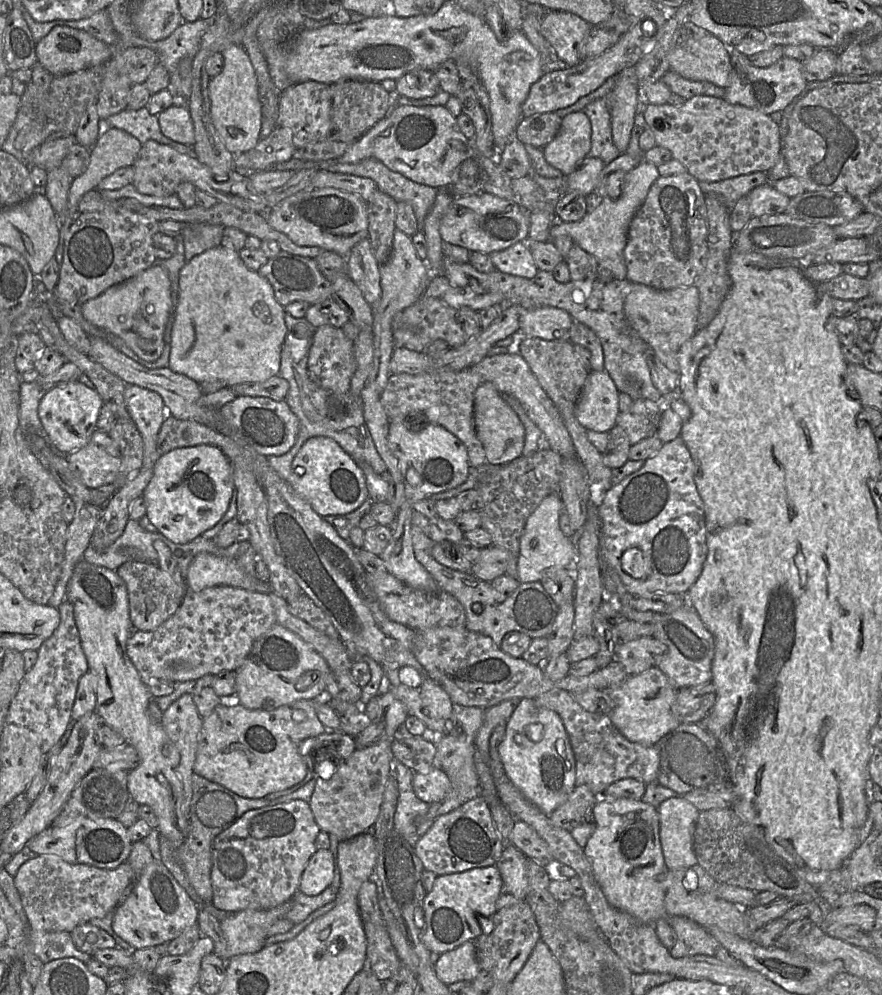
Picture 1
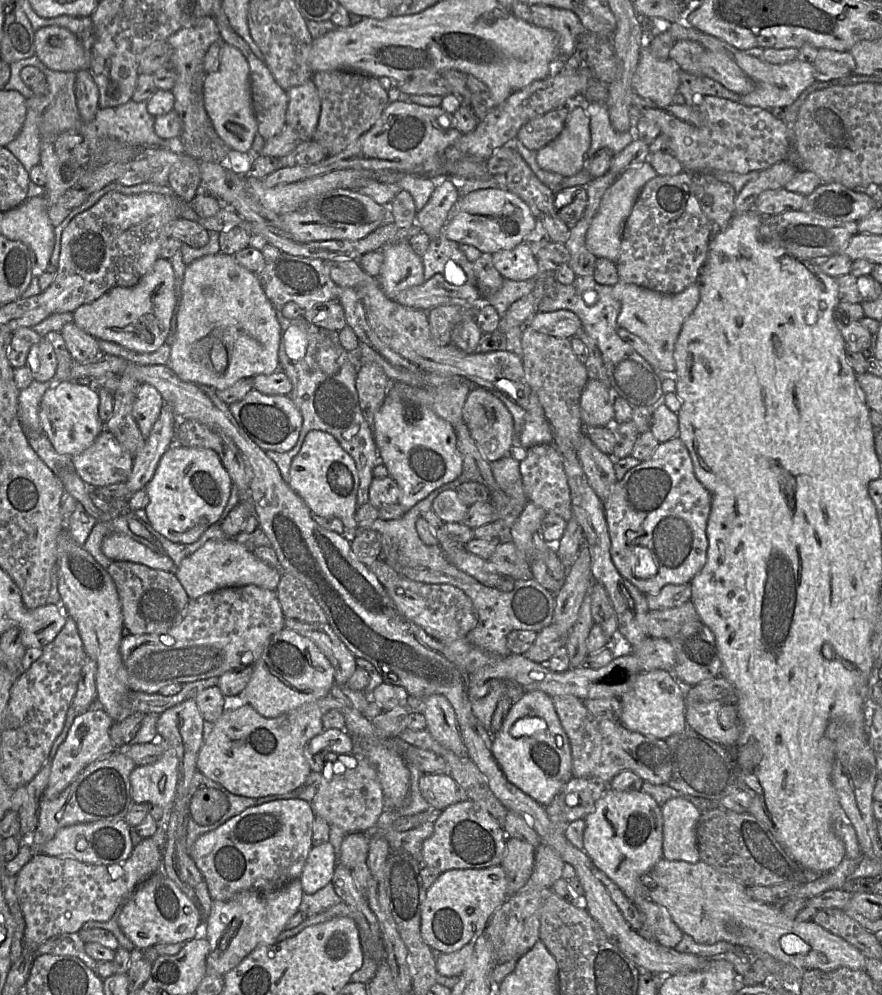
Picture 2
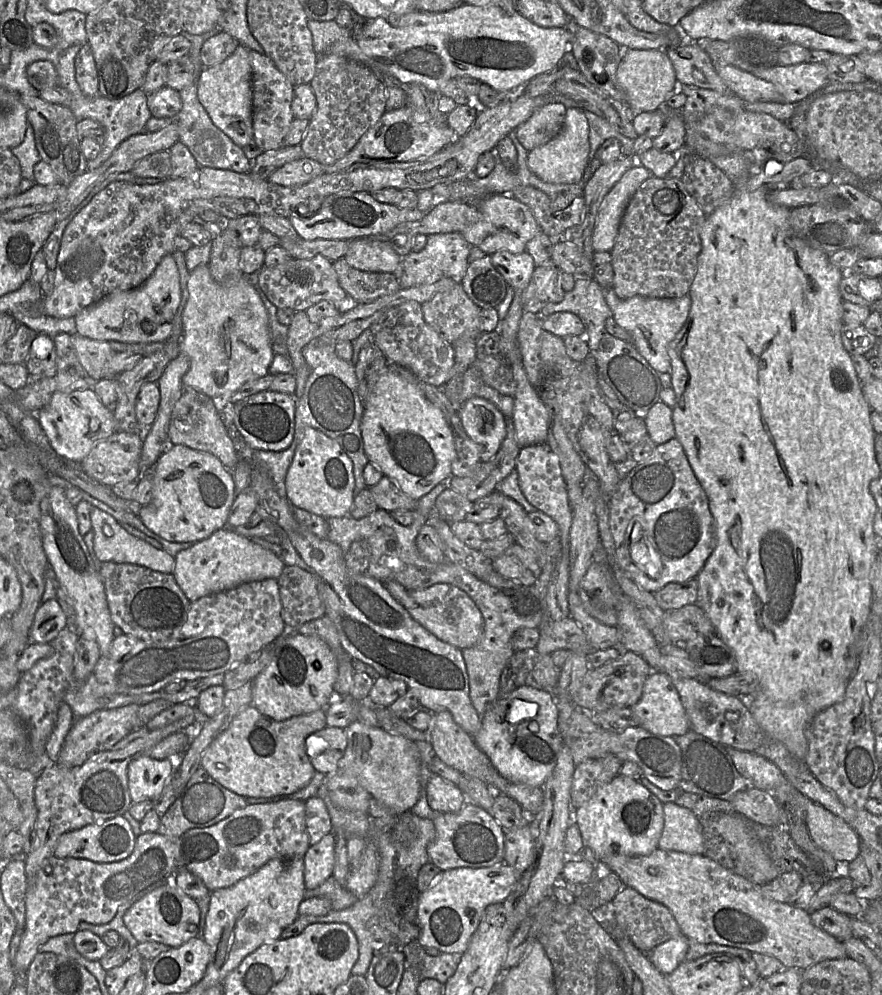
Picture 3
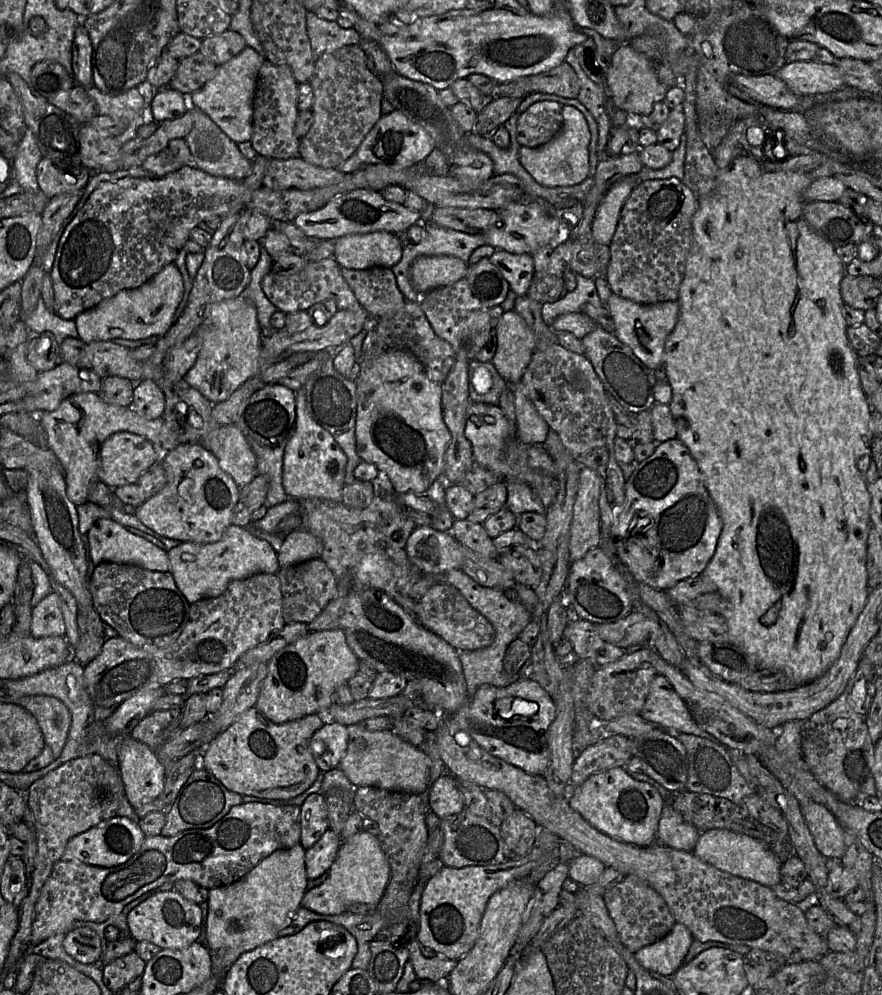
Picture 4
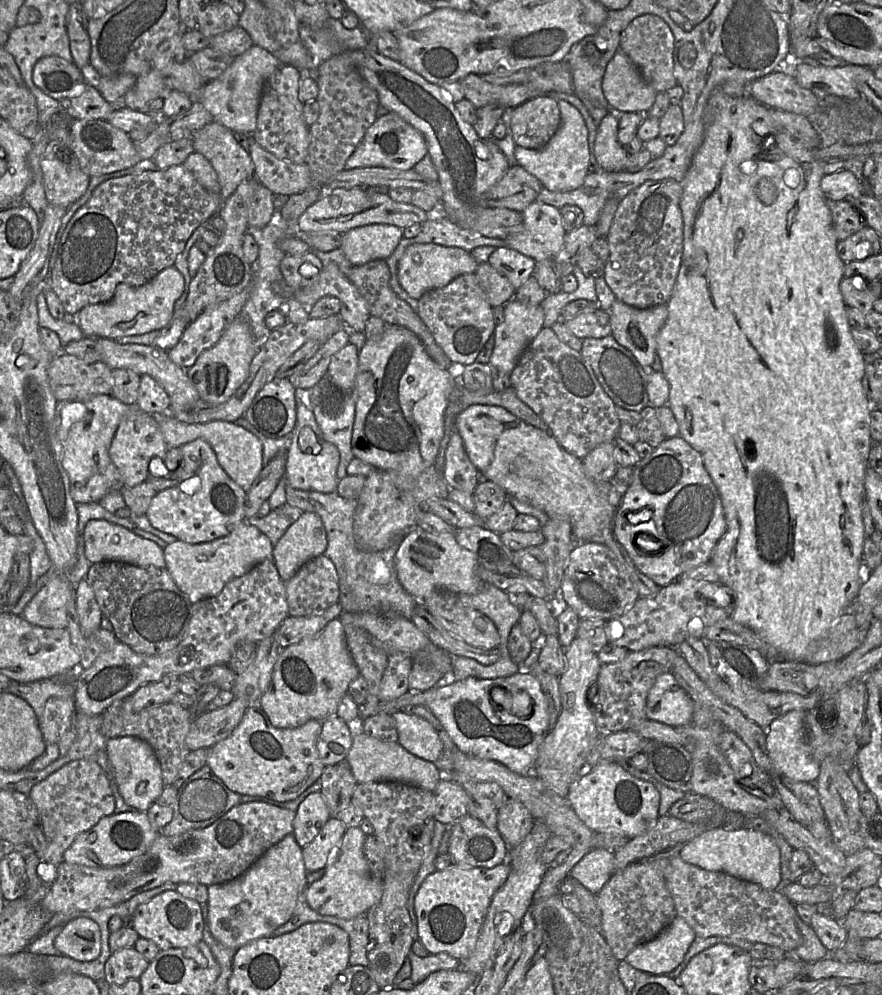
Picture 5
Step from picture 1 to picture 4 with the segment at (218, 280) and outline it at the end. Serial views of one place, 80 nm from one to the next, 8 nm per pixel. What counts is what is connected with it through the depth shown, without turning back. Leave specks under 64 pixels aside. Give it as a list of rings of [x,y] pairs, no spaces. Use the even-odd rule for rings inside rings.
[[[241,295],[212,303],[206,308],[198,332],[203,338],[203,345],[184,379],[209,401],[216,404],[226,400],[257,373],[262,338],[256,307]]]

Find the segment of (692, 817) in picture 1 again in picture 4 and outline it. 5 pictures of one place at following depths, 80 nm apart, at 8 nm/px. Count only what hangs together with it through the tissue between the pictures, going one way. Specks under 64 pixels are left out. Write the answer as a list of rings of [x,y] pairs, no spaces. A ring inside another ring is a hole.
[[[663,805],[656,839],[659,844],[680,851],[692,852],[700,832],[670,805]]]

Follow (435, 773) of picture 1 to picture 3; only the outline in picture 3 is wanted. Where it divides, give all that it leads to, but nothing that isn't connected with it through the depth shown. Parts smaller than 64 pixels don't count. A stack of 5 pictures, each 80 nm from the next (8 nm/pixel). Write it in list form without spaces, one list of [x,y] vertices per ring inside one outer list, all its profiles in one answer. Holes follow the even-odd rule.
[[[439,775],[430,778],[426,791],[429,806],[436,813],[458,812],[465,805],[462,791],[454,783]]]

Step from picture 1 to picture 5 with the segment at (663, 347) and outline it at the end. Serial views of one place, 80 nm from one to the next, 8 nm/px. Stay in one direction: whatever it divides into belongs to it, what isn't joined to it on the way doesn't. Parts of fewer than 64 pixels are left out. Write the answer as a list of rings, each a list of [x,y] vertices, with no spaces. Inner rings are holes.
[[[615,299],[610,308],[611,334],[644,368],[651,368],[657,355],[656,337],[667,316],[667,304],[639,309]]]

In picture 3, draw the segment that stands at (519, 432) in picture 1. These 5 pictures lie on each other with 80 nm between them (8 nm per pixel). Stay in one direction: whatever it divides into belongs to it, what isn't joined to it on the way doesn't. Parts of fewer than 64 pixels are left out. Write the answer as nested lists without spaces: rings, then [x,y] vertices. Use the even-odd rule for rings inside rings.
[[[472,397],[460,408],[463,428],[478,445],[481,462],[489,462],[498,453],[506,437],[506,418],[492,402]]]

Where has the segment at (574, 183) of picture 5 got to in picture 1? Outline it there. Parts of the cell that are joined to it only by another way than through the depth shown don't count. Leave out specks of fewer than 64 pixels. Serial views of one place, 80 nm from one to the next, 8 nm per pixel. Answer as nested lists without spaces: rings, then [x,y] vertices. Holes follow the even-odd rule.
[[[575,111],[562,118],[554,139],[544,148],[546,161],[568,175],[585,160],[591,148],[591,124],[583,111]]]

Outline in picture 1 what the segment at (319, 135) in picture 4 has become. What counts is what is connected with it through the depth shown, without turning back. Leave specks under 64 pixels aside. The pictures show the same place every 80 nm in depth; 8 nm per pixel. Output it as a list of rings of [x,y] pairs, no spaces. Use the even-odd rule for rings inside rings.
[[[345,79],[329,85],[332,92],[332,131],[328,136],[335,140],[353,143],[390,111],[390,92],[380,82]]]

